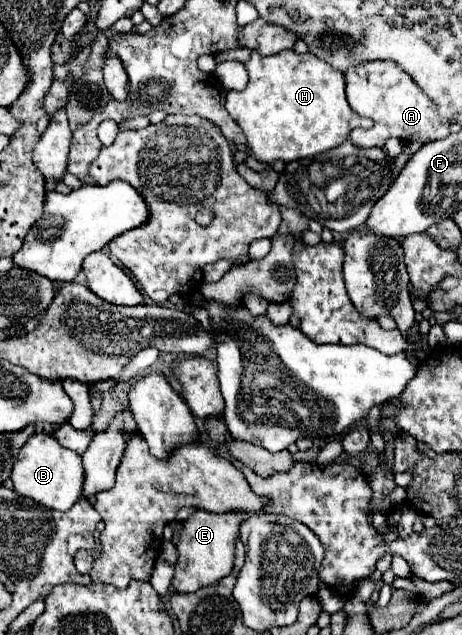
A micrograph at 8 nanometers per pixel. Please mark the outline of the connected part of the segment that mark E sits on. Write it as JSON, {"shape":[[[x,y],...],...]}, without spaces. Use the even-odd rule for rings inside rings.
{"shape":[[[196,509],[186,521],[184,529],[180,531],[180,543],[178,549],[178,561],[176,561],[176,573],[172,579],[172,587],[182,593],[194,593],[200,587],[208,587],[216,583],[218,579],[226,577],[234,567],[236,557],[236,539],[238,539],[238,527],[248,517],[244,511],[230,511],[230,513],[206,513],[204,509]]]}

